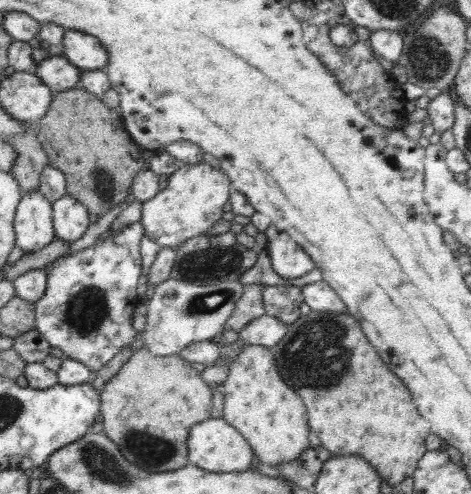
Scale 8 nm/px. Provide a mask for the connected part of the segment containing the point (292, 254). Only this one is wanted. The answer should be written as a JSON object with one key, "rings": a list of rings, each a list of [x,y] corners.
{"rings":[[[272,224],[264,234],[268,239],[265,250],[268,251],[272,269],[278,276],[292,280],[303,277],[315,269],[310,256],[293,242],[288,234],[278,231]]]}

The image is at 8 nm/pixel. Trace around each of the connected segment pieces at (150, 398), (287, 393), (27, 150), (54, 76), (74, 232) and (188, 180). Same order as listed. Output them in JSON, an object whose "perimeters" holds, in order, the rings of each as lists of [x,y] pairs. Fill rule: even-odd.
{"perimeters":[[[[146,347],[133,352],[100,393],[103,433],[120,448],[128,462],[150,473],[168,472],[188,465],[187,440],[191,426],[212,414],[212,389],[204,382],[201,372],[192,369],[190,362],[180,355],[156,356]]],[[[244,344],[242,353],[238,354],[230,365],[221,389],[224,394],[223,419],[242,434],[246,442],[250,444],[257,462],[276,466],[300,456],[300,453],[309,446],[308,433],[310,430],[306,405],[296,391],[282,380],[270,350],[272,348]]],[[[29,129],[24,134],[17,134],[6,139],[16,151],[17,161],[11,168],[11,174],[20,185],[21,192],[39,190],[39,178],[47,165],[47,154],[41,147],[36,131]]],[[[58,55],[39,62],[34,74],[38,75],[38,78],[41,78],[52,92],[60,92],[77,86],[81,71],[66,57]]],[[[65,194],[52,203],[52,208],[55,236],[66,243],[80,239],[91,224],[88,210],[73,196]]],[[[199,162],[198,164],[182,164],[176,172],[170,174],[166,187],[159,190],[154,198],[142,204],[142,220],[139,224],[144,227],[146,237],[158,243],[160,247],[178,247],[189,239],[208,233],[212,226],[221,220],[223,206],[229,201],[232,190],[230,179],[221,169],[216,169],[207,163]]]]}

